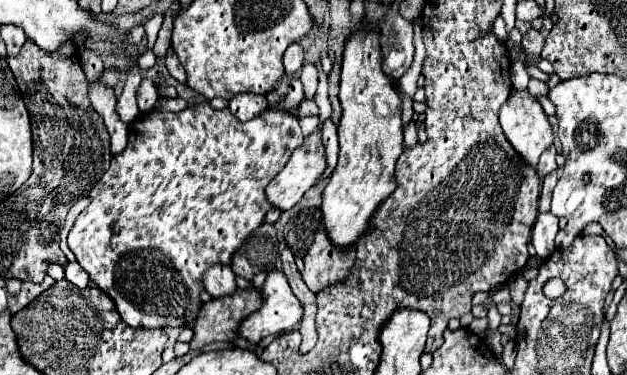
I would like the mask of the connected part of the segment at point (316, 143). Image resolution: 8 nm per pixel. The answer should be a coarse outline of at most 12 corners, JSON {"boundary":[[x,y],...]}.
{"boundary":[[319,130],[269,182],[267,200],[293,208],[325,168]]}

